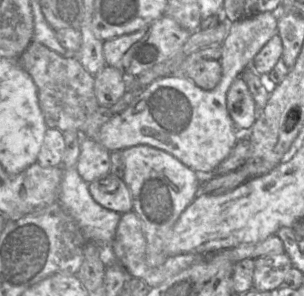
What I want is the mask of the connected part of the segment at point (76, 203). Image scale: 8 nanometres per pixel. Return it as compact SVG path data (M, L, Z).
M76 167L64 169L59 201L80 227L86 241L111 246L121 214L99 205L90 195Z

